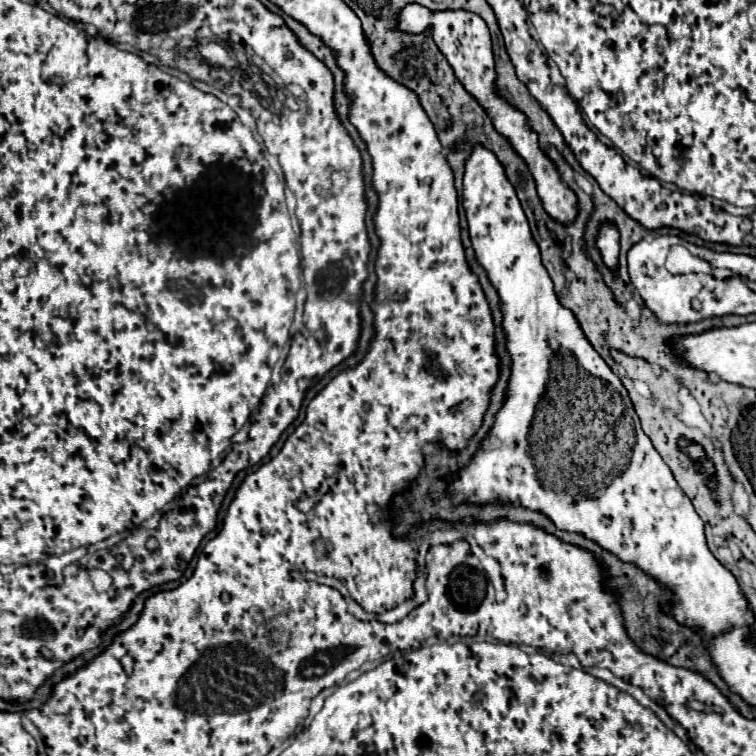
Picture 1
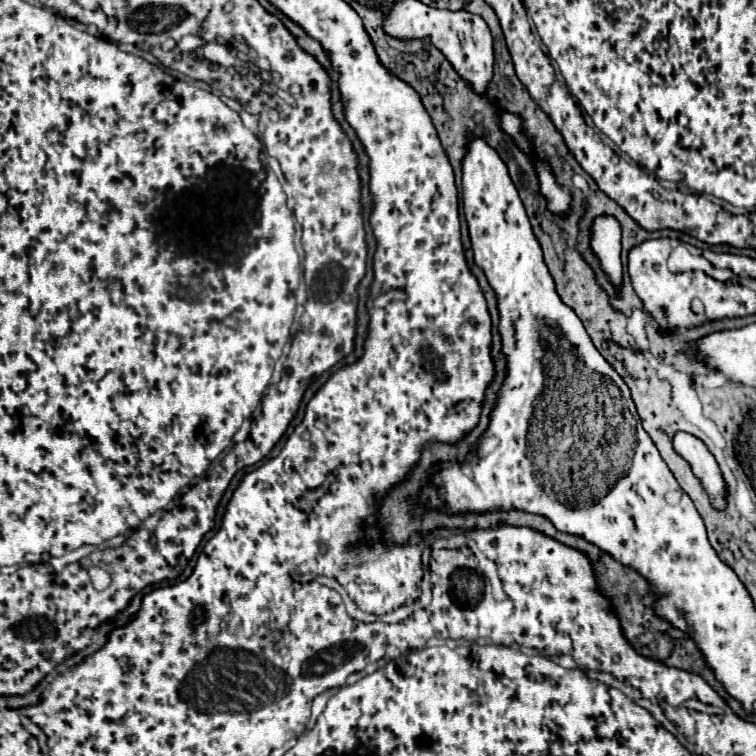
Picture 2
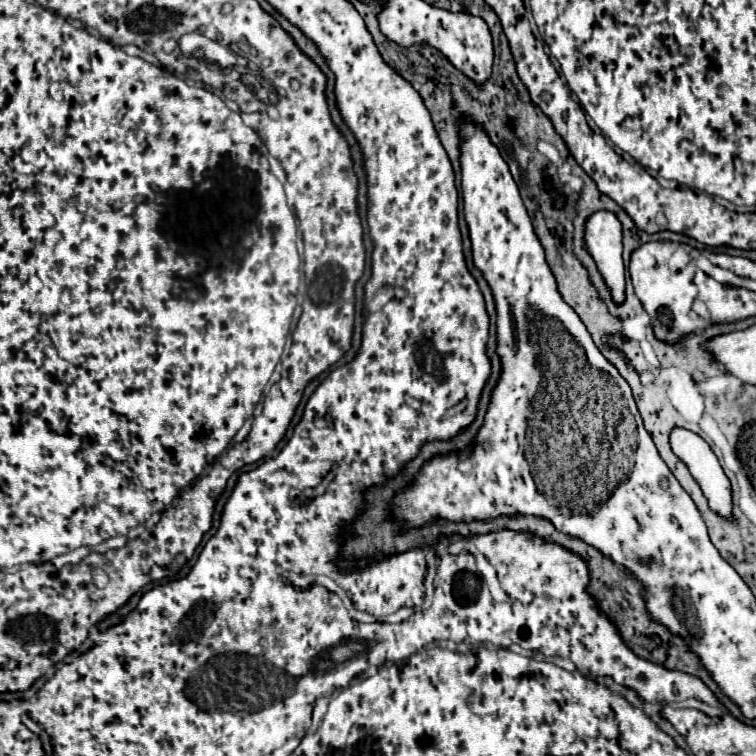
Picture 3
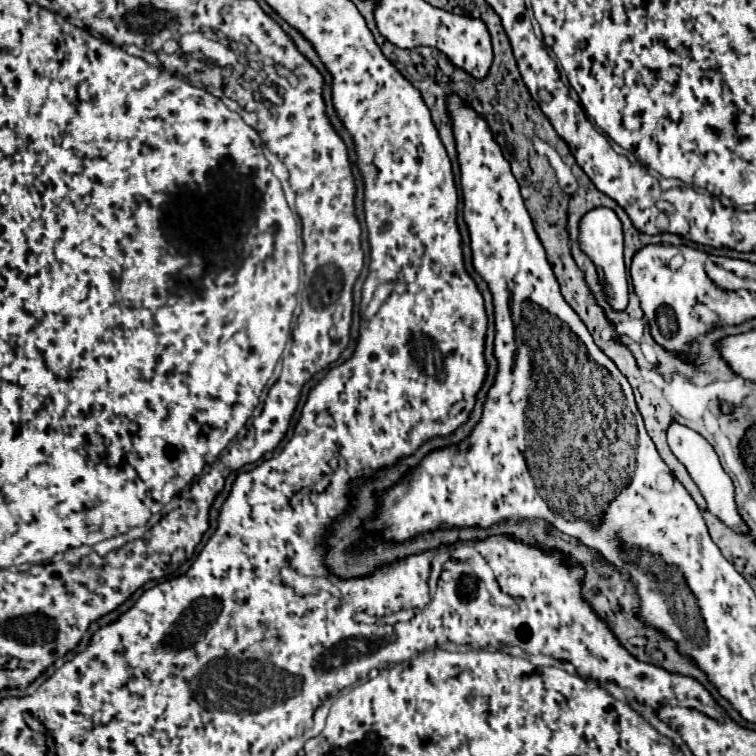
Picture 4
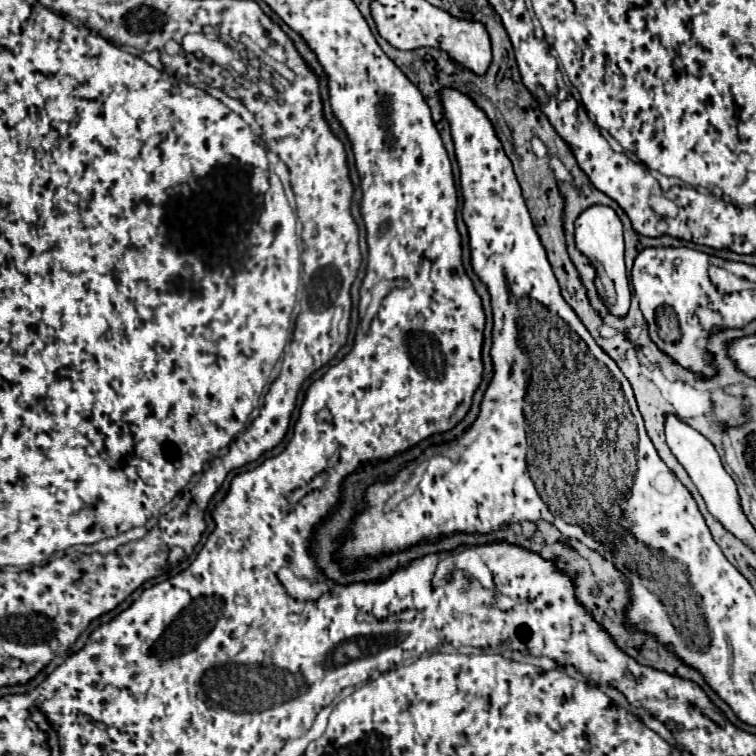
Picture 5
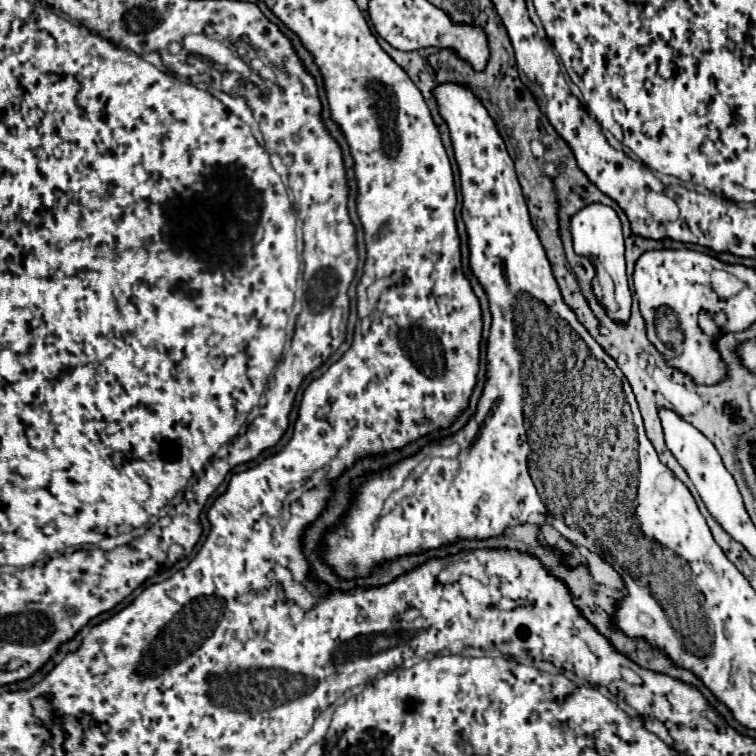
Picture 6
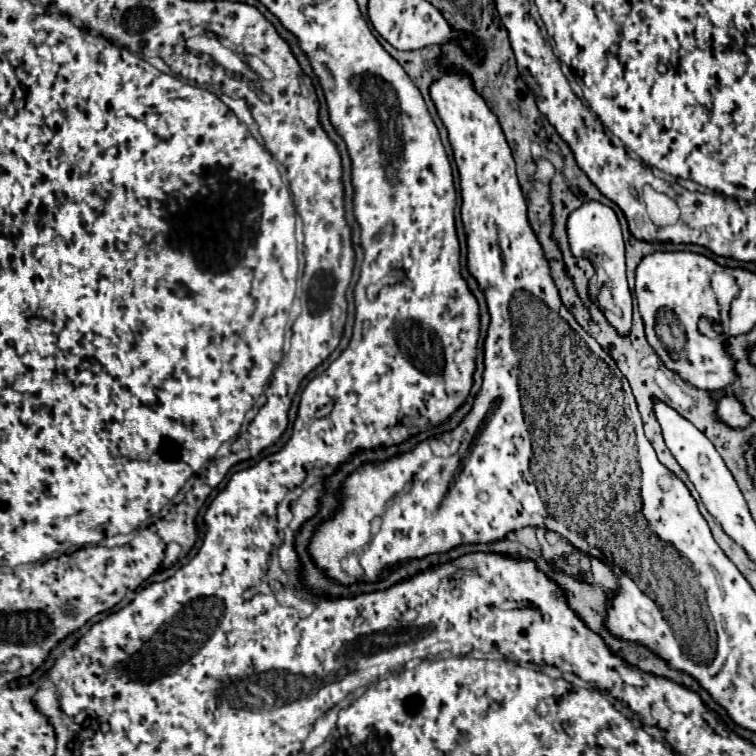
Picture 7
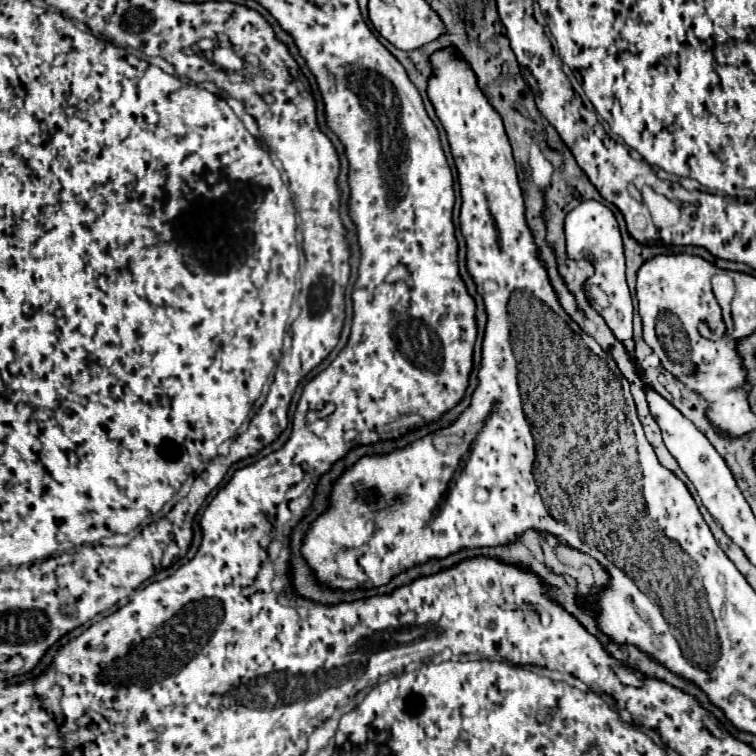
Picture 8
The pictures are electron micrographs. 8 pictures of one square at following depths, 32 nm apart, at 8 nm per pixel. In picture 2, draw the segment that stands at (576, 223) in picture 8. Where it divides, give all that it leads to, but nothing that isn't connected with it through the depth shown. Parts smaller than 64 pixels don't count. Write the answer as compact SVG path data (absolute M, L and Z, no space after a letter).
M596 216L590 226L590 250L596 254L600 268L608 280L620 288L622 286L622 260L620 250L620 222L614 216Z

